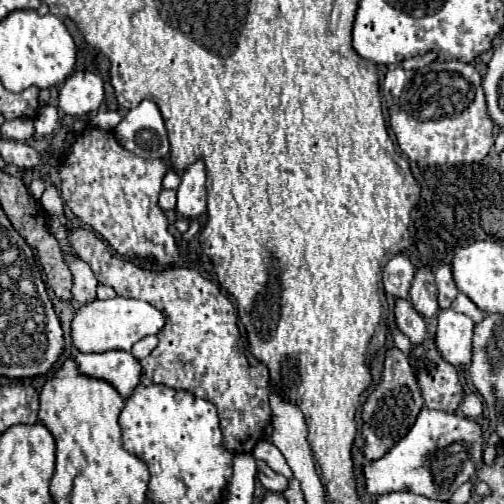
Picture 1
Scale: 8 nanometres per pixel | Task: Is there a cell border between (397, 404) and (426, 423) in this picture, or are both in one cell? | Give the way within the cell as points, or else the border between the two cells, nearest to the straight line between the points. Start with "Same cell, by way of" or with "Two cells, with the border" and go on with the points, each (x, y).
Two cells, with the border (366, 461), (383, 457), (412, 428), (419, 412), (425, 406)

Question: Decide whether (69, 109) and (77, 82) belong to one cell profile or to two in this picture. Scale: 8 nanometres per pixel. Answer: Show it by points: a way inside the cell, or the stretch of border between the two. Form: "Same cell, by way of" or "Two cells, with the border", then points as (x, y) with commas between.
Same cell, by way of (79, 93)

